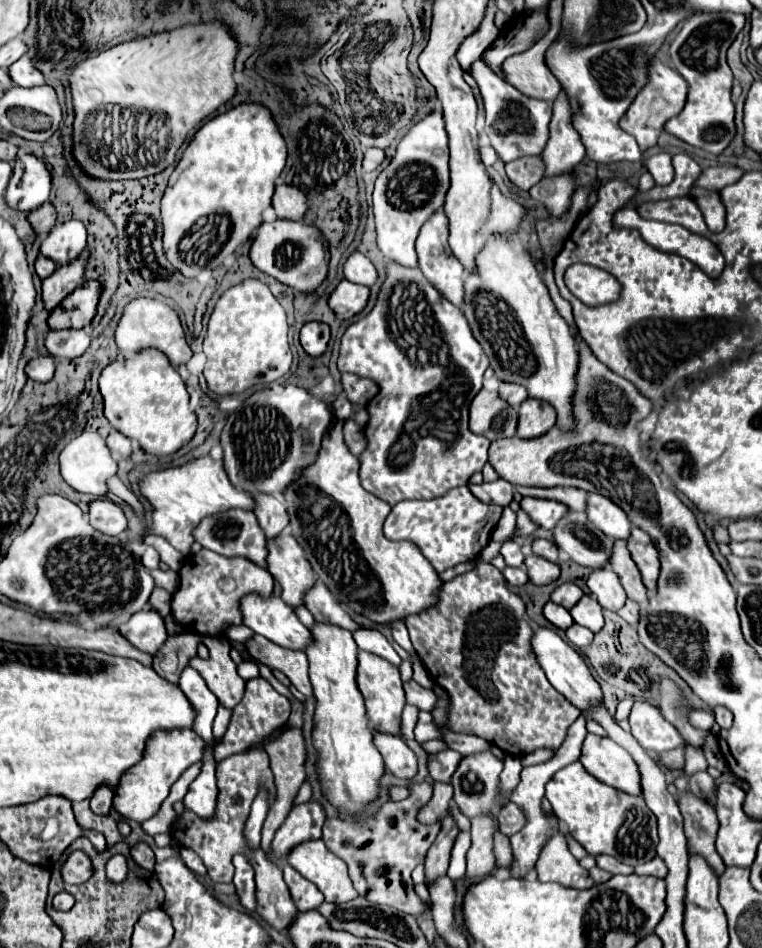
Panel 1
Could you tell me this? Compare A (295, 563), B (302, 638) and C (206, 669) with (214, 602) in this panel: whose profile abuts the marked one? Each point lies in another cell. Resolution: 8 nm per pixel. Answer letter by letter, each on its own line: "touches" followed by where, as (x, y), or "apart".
A: touches (272, 576)
B: touches (247, 595)
C: touches (212, 636)

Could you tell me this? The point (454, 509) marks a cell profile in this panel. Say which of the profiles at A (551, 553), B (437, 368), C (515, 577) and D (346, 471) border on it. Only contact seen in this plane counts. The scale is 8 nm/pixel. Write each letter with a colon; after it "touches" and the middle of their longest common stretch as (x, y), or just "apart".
A: apart
B: touches (430, 498)
C: apart
D: touches (408, 541)

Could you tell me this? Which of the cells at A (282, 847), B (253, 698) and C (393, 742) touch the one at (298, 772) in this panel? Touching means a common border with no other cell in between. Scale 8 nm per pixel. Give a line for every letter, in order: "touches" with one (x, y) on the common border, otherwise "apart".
A: touches (278, 828)
B: touches (274, 736)
C: apart

